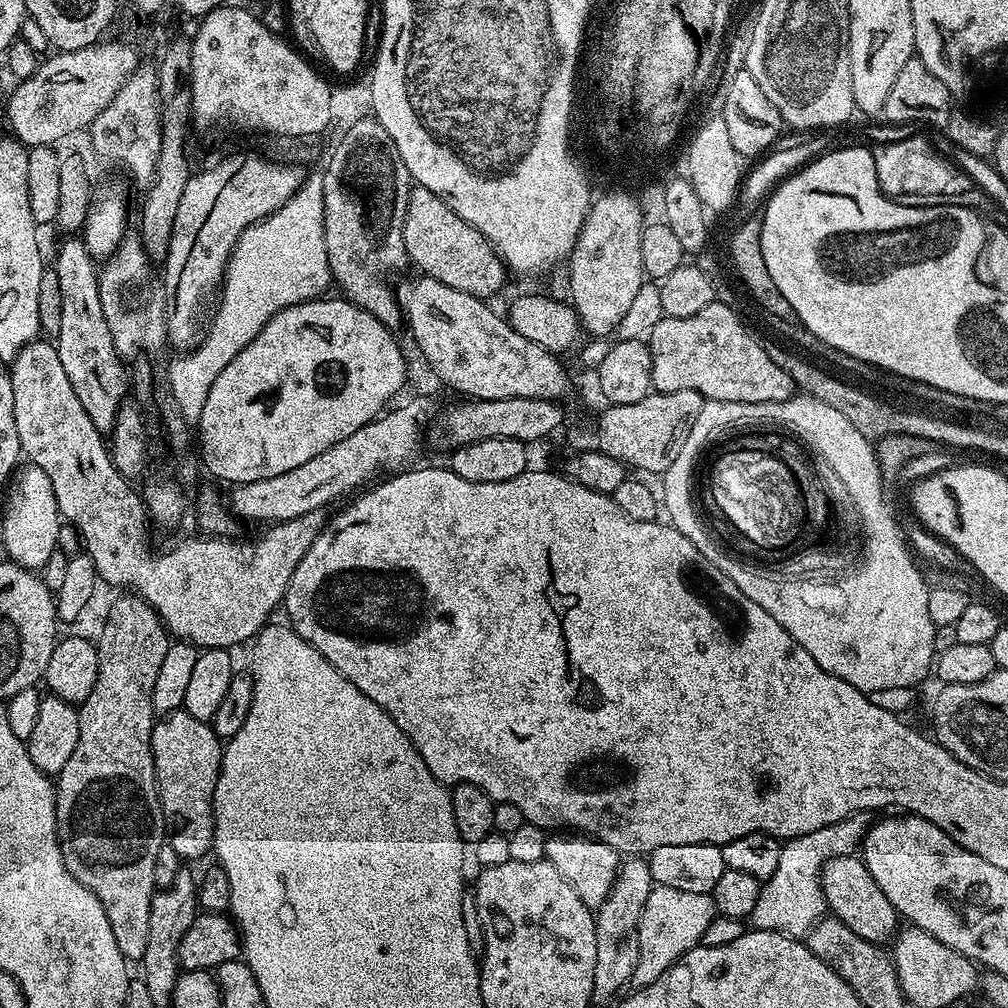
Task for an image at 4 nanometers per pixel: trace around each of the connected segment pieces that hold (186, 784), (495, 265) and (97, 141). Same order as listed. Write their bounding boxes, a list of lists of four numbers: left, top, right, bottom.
[[152,710,224,861],[403,185,508,300],[90,66,162,186]]

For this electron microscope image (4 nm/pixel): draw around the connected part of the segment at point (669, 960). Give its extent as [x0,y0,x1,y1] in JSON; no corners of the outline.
[635,885,717,986]

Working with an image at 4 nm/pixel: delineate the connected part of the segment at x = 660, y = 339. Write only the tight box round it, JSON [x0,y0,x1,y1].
[646,302,794,404]

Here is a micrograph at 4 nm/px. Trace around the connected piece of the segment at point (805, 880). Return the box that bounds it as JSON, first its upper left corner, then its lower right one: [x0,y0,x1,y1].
[750,812,873,939]

